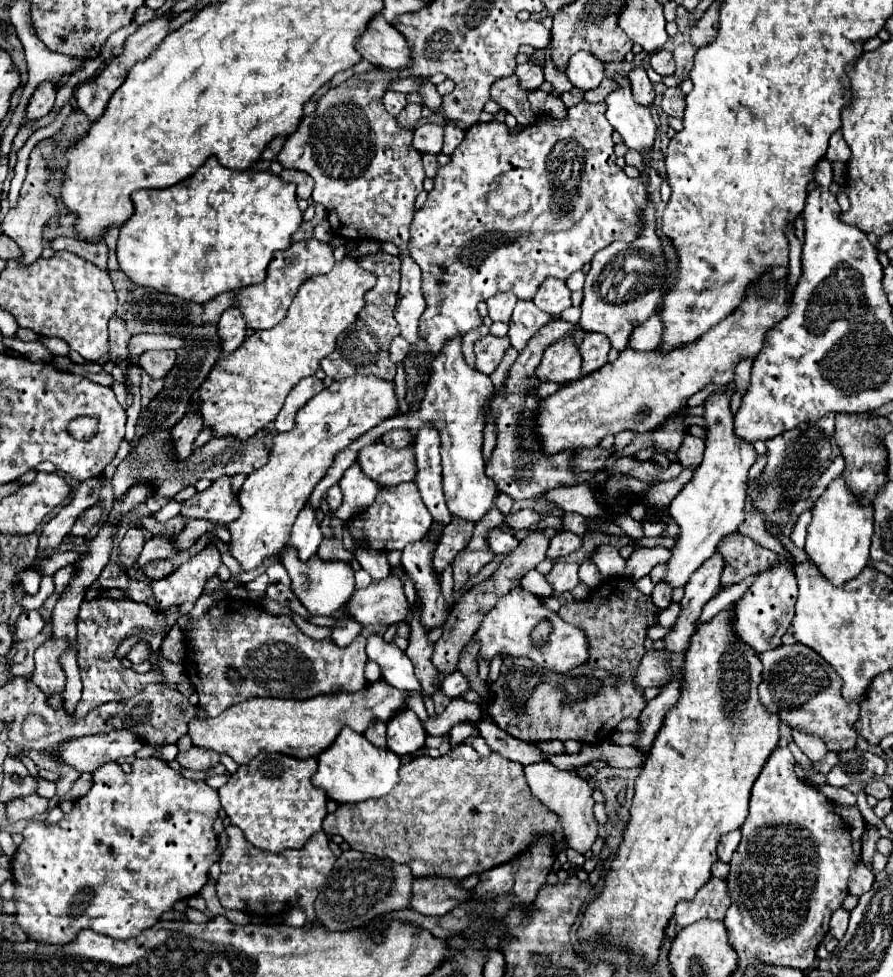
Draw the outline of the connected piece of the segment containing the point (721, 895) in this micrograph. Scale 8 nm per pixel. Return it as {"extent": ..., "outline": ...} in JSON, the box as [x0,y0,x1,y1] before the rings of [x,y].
{"extent":[674,877,730,927],"outline":[[[712,877],[702,889],[698,889],[692,901],[682,901],[676,905],[674,919],[680,927],[688,927],[690,923],[700,919],[722,921],[728,907],[730,907],[730,897],[726,881]]]}

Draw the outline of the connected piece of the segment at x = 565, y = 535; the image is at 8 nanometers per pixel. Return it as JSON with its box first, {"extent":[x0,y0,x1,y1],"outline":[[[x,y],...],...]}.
{"extent":[548,531,582,559],"outline":[[[560,531],[558,535],[552,537],[550,549],[548,549],[548,559],[558,559],[574,553],[582,545],[582,537],[574,535],[572,531]]]}

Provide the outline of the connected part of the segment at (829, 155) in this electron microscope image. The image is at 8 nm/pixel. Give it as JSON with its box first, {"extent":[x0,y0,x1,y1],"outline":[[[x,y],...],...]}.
{"extent":[826,131,850,163],"outline":[[[836,131],[832,137],[830,137],[830,147],[826,151],[826,159],[828,161],[840,161],[840,163],[846,163],[850,159],[850,147],[846,145],[844,137],[840,131]]]}

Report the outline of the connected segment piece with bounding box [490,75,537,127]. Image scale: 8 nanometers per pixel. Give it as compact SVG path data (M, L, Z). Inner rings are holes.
M510 75L506 79L496 81L490 89L490 95L492 101L496 101L504 111L512 113L522 127L531 126L536 122L537 116L526 99L526 91L522 91L518 85L518 77Z

